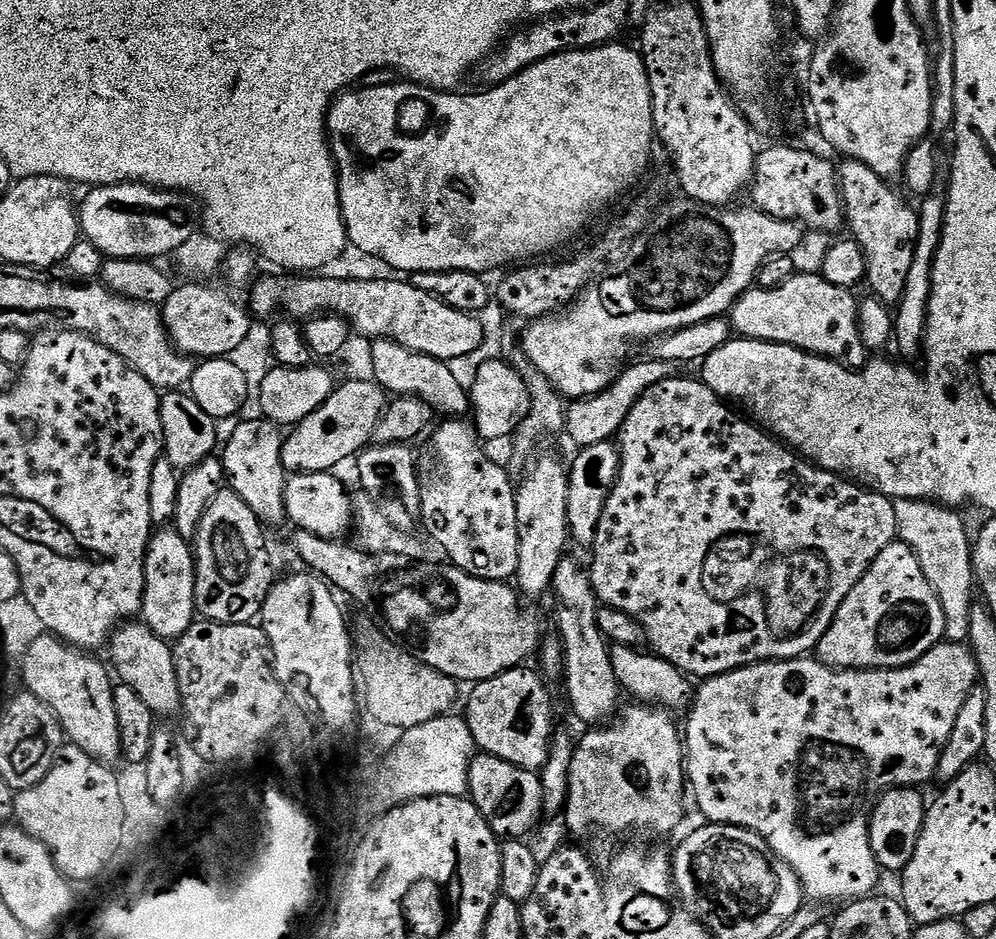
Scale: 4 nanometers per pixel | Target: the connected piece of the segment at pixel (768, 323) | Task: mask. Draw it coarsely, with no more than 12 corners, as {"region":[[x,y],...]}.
{"region":[[819,274],[743,292],[737,337],[859,370],[857,297]]}

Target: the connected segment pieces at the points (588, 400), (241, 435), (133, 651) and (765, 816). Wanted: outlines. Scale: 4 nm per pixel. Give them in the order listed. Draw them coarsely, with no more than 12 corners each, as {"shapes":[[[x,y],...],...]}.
{"shapes":[[[669,365],[625,367],[606,391],[569,405],[567,436],[579,449],[607,443]],[[263,418],[232,432],[231,491],[265,526],[285,523],[282,428]],[[142,622],[111,637],[119,683],[161,717],[181,711],[174,648]],[[747,664],[697,687],[686,780],[809,901],[877,891],[872,811],[935,777],[978,684]]]}

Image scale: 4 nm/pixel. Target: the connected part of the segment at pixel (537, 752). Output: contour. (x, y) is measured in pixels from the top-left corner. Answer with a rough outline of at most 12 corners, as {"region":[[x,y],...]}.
{"region":[[521,666],[479,681],[466,719],[481,753],[539,773],[552,696]]}

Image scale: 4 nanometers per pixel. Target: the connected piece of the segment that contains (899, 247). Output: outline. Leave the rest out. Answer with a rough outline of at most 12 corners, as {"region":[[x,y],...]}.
{"region":[[870,166],[838,168],[867,291],[900,303],[919,211]]}

